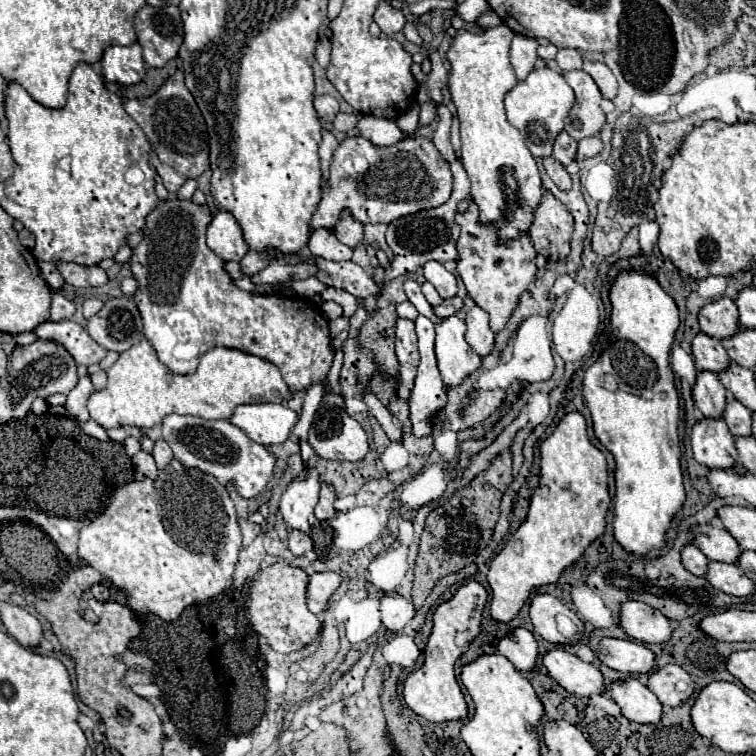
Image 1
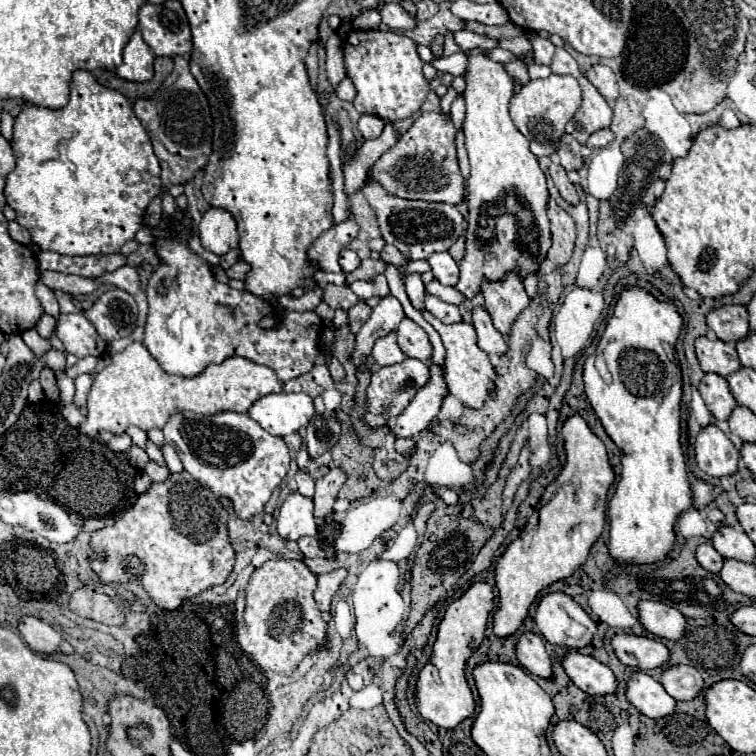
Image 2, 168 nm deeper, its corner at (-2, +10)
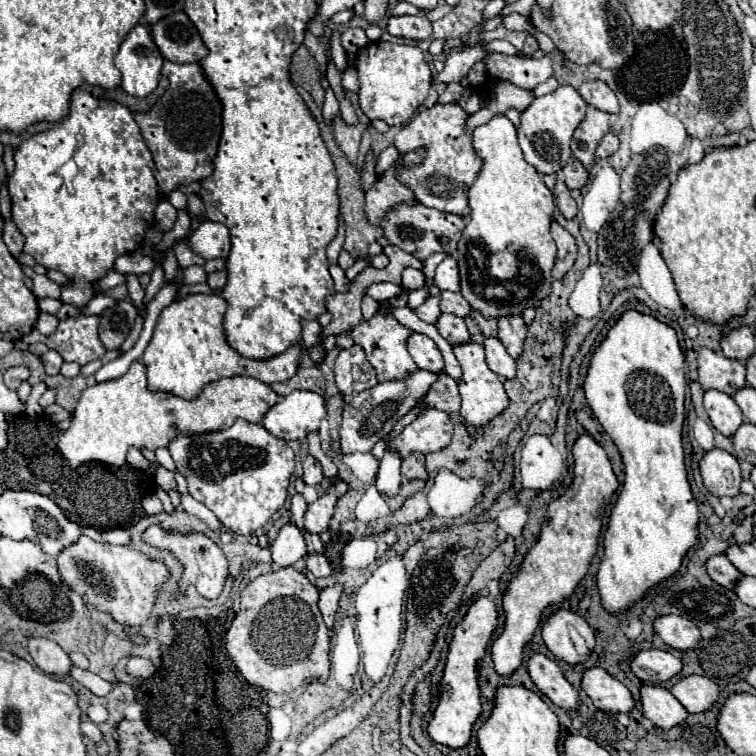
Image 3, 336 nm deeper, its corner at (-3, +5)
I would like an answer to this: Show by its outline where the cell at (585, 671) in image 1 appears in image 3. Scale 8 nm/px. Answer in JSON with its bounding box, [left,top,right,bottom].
[581,667,635,713]

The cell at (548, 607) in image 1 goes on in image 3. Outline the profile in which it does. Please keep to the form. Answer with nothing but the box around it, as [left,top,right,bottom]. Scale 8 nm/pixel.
[543,609,595,665]

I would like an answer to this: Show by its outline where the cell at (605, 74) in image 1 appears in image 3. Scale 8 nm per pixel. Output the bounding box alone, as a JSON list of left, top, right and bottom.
[577,81,619,113]

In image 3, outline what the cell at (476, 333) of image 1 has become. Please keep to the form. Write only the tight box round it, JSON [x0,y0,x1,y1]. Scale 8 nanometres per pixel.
[485,337,517,379]

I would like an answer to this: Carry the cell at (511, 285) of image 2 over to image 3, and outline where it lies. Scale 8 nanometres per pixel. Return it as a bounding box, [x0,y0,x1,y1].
[499,315,527,359]

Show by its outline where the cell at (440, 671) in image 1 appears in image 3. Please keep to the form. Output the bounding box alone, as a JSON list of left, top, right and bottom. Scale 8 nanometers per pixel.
[427,597,497,749]

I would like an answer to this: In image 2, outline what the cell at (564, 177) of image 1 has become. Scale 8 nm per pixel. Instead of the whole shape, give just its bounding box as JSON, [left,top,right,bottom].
[550,164,578,204]

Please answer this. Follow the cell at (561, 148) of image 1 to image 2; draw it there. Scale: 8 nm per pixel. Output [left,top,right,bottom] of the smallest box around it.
[556,134,582,170]

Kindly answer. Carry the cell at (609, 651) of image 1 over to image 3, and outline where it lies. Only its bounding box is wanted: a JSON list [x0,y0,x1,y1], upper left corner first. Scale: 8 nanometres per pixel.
[631,649,683,681]

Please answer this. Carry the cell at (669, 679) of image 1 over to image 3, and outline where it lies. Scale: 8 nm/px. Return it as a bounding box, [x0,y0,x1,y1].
[671,675,719,713]

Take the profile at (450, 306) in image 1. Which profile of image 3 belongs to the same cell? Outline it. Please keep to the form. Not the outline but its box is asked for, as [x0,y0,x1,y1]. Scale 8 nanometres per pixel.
[457,115,557,319]

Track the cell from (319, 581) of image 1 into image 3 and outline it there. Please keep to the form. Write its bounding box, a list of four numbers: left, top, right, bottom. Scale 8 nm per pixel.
[319,585,343,629]

